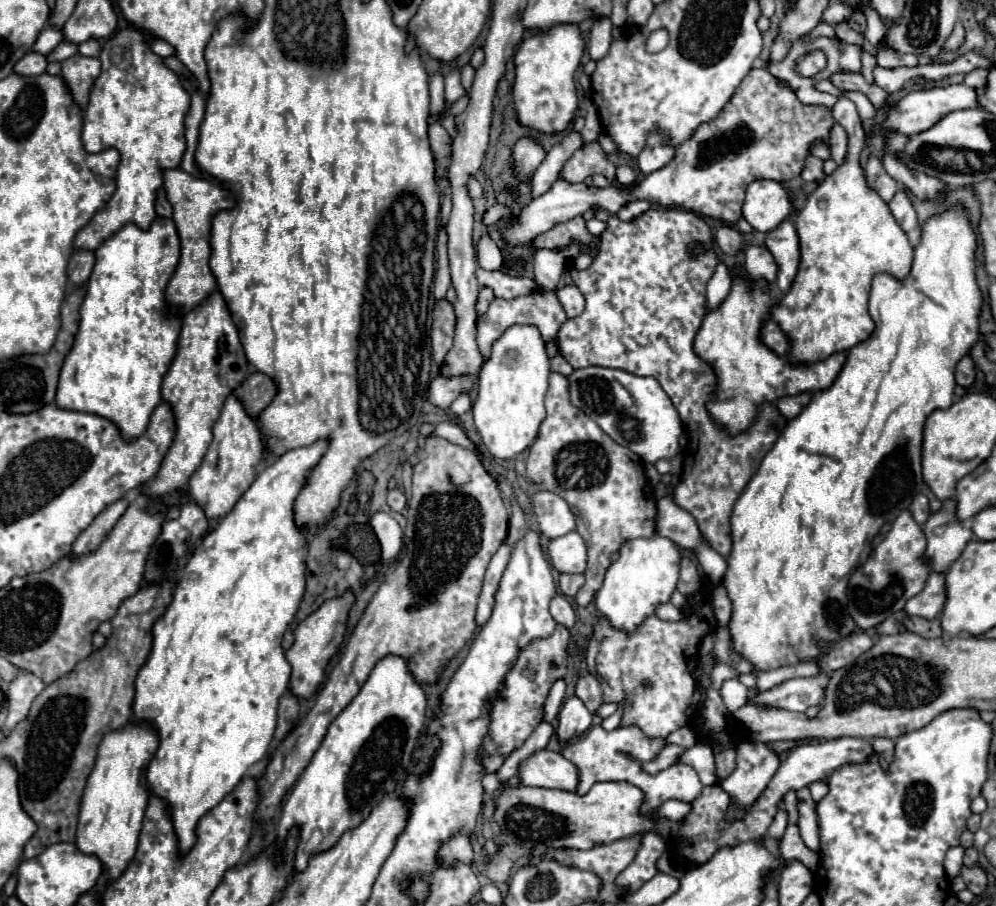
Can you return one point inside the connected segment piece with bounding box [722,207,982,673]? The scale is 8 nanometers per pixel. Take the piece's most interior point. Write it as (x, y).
(844, 466)

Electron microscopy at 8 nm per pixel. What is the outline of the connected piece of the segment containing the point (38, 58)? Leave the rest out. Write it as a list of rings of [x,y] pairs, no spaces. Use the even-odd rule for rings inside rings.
[[[28,51],[16,65],[14,65],[14,73],[20,77],[36,77],[40,73],[46,71],[46,57]]]

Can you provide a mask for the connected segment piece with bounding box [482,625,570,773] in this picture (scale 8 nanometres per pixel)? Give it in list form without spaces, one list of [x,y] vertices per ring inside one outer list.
[[[556,625],[554,633],[548,639],[532,641],[526,649],[520,651],[516,665],[506,675],[500,699],[494,701],[492,707],[492,719],[490,719],[490,731],[484,741],[484,773],[498,771],[504,759],[530,737],[530,733],[536,729],[536,725],[542,721],[542,705],[550,691],[550,685],[566,675],[566,645],[568,645],[568,629],[564,625]]]

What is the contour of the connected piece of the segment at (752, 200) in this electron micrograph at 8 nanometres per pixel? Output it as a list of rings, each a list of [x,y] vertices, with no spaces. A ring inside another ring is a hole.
[[[754,181],[746,189],[742,207],[744,219],[762,233],[774,231],[798,207],[798,199],[790,199],[790,191],[780,181]]]

